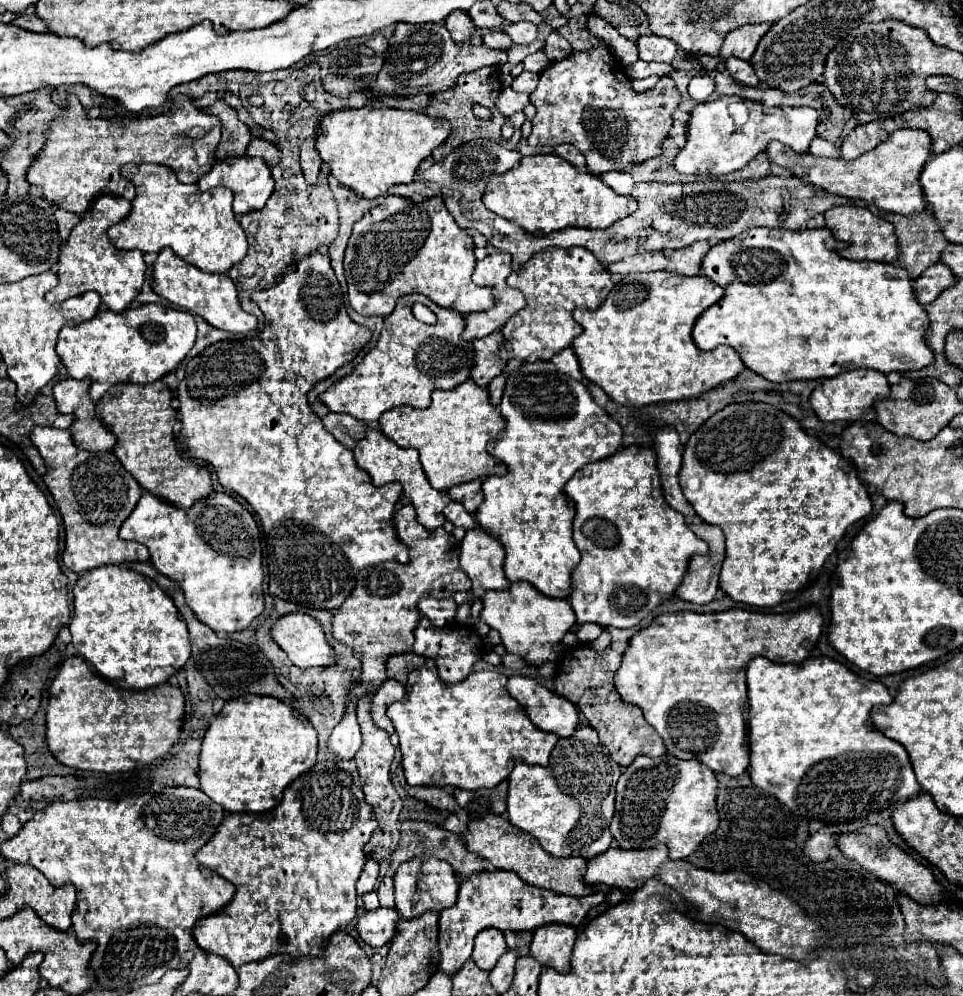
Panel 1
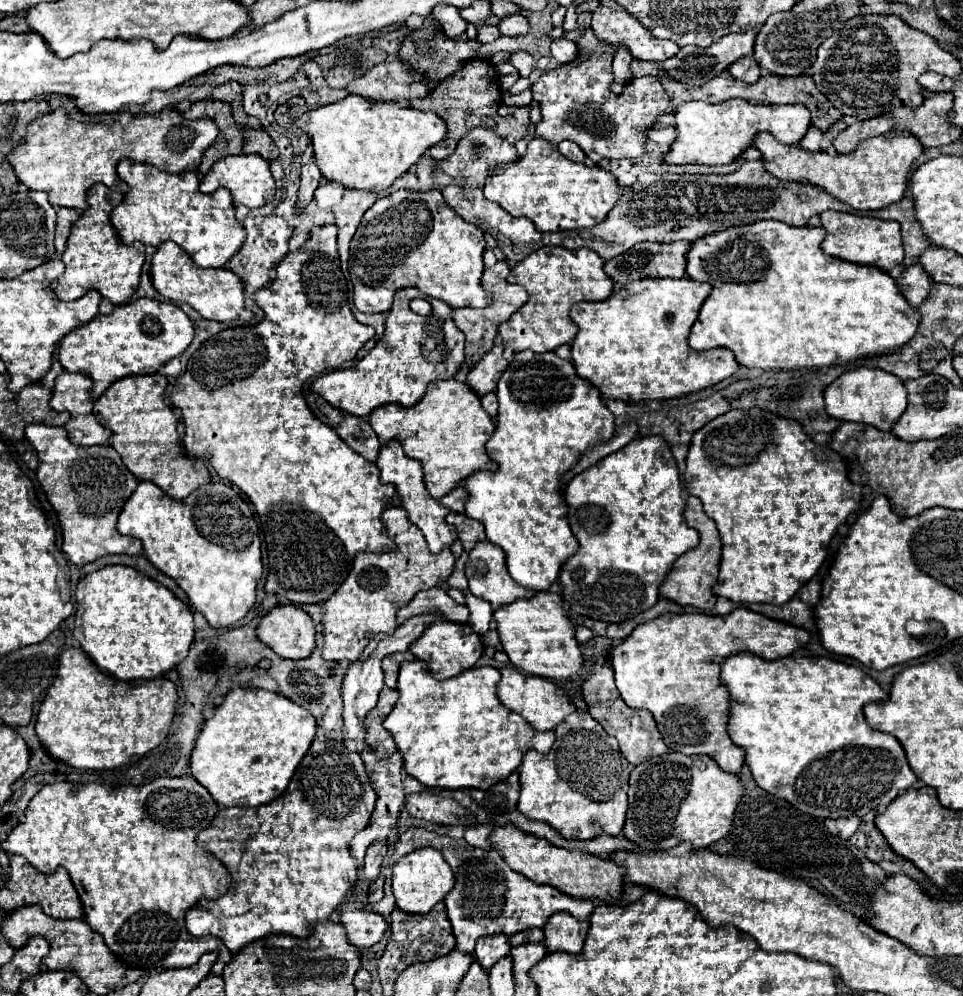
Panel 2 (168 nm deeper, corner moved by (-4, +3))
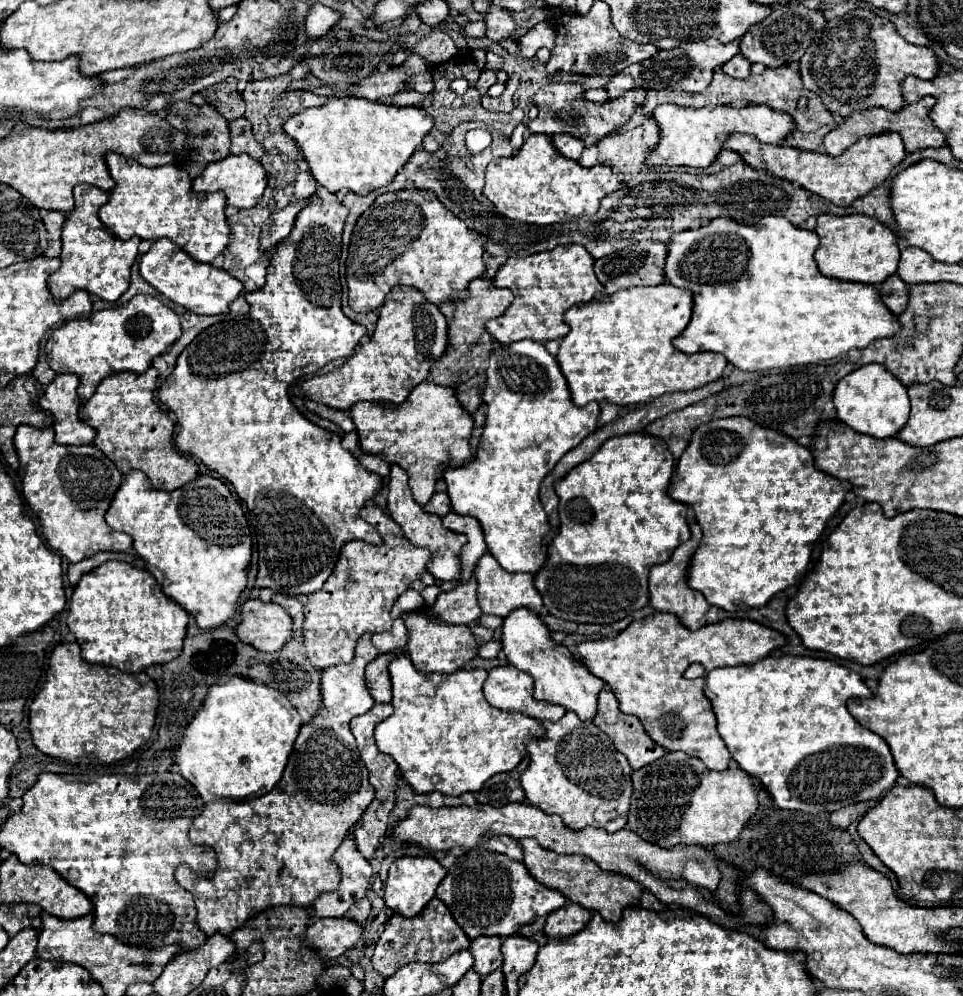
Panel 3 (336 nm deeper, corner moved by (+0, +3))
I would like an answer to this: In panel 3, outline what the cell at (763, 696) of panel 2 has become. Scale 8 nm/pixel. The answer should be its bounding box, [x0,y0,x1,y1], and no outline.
[705,656,899,814]

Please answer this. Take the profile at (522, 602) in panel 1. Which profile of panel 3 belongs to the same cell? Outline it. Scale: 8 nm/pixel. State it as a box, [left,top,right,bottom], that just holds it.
[501,608,605,720]

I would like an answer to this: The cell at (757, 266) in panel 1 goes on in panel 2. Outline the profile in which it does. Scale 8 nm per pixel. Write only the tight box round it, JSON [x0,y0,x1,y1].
[687,220,919,370]

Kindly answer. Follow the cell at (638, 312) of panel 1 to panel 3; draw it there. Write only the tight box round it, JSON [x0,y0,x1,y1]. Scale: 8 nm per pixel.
[557,284,727,406]

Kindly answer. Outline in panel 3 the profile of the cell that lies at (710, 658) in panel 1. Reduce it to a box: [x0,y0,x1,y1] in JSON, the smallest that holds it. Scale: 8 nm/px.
[577,612,787,770]

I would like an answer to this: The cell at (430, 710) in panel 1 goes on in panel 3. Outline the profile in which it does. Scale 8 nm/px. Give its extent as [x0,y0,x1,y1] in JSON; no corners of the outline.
[375,656,545,796]

